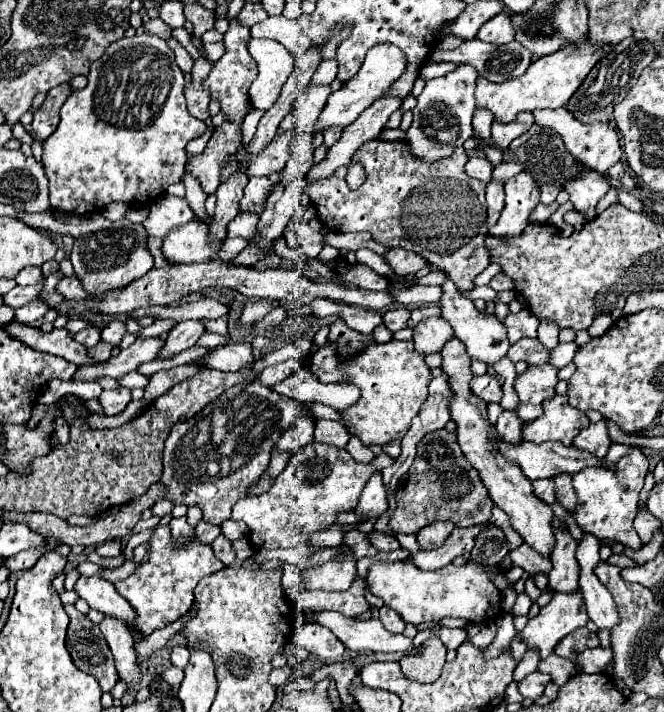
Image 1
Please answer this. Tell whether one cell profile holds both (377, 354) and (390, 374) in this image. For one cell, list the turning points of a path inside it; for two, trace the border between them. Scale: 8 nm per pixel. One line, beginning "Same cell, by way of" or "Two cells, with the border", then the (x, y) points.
Same cell, by way of (384, 365)

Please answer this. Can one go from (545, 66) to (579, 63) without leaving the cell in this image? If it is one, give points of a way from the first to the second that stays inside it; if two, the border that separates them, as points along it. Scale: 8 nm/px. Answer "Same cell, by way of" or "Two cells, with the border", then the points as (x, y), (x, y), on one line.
Same cell, by way of (562, 65)

